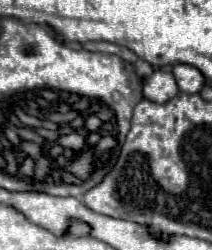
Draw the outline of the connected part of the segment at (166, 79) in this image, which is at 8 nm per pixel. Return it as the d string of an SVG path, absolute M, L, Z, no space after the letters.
M154 71L144 81L144 97L154 103L164 103L178 93L176 79L168 71Z

